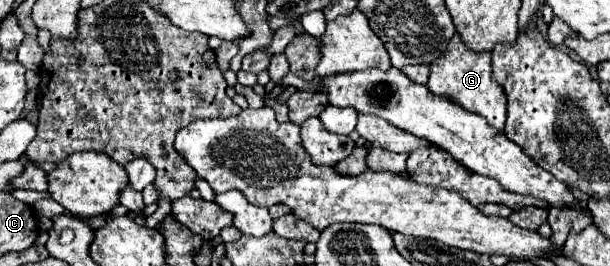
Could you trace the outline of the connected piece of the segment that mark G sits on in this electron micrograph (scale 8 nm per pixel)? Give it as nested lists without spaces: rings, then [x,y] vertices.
[[[456,33],[446,51],[432,61],[432,73],[428,79],[428,89],[434,95],[448,95],[452,97],[458,105],[462,105],[468,111],[474,111],[478,115],[482,115],[484,119],[488,119],[488,123],[492,127],[496,127],[498,131],[504,129],[504,121],[506,121],[506,95],[504,89],[500,89],[500,85],[492,79],[492,65],[490,65],[490,51],[470,51],[466,49],[466,45],[462,43],[460,35]]]

